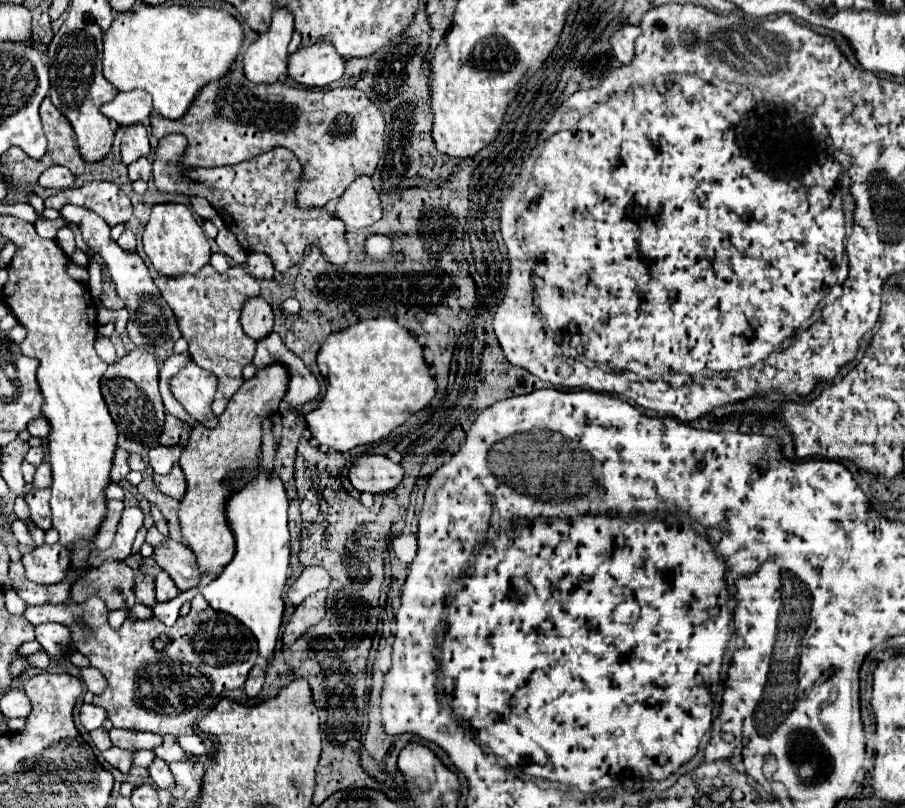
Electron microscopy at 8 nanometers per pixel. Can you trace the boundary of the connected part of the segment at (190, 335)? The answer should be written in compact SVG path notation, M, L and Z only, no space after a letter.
M210 264L194 276L156 276L154 282L176 316L178 328L188 342L190 358L200 368L214 372L218 378L212 410L220 416L228 406L228 400L242 386L242 368L252 362L256 352L256 340L246 336L240 326L240 308L244 298L260 294L260 282L254 280L242 266L234 266L228 272L218 274Z

